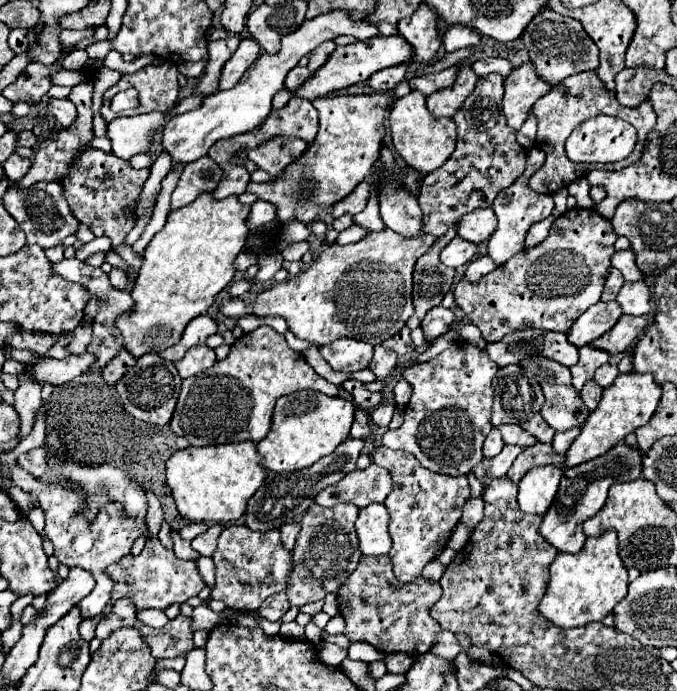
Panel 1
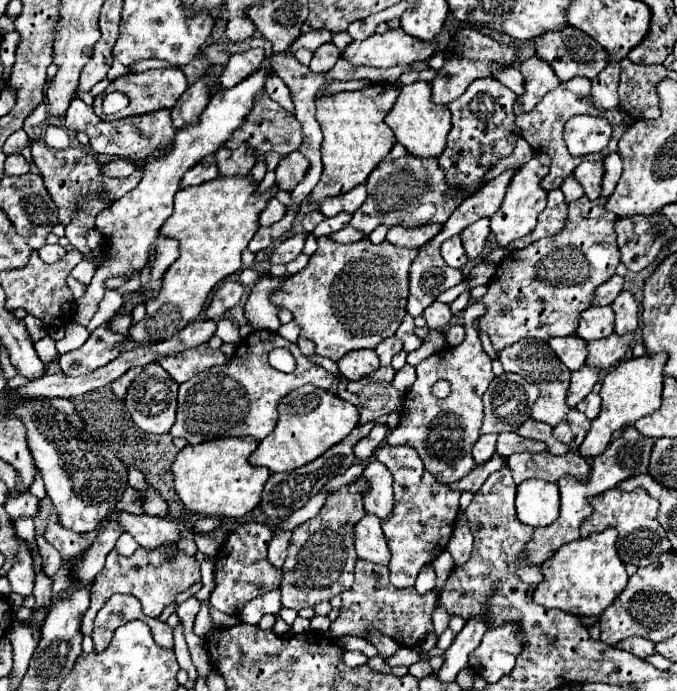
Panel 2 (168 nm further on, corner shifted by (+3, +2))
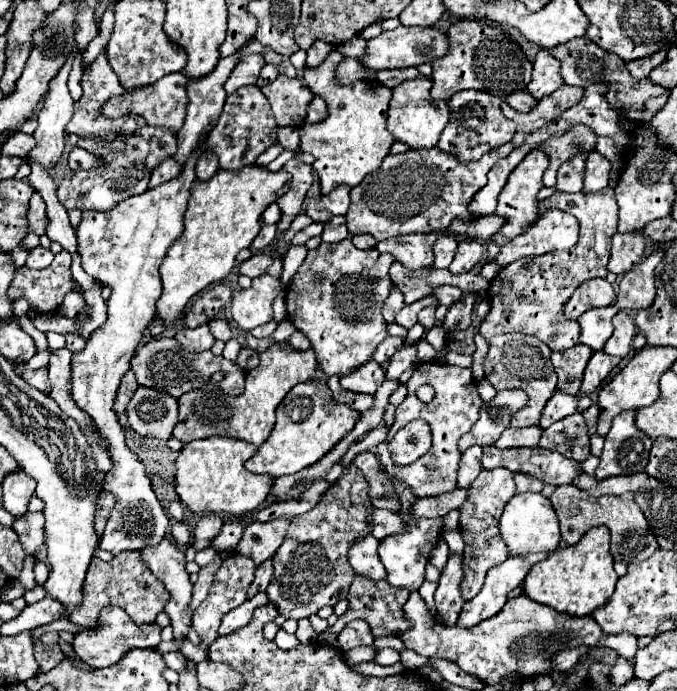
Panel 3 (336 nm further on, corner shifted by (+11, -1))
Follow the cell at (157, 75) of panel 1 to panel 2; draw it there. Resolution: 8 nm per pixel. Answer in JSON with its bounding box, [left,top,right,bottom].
[93,67,189,121]

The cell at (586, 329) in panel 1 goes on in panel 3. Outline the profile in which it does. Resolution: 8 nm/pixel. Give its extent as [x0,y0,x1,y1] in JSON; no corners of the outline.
[579,306,617,350]

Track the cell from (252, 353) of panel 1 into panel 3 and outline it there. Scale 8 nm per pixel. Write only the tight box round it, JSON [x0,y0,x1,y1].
[173,344,317,446]

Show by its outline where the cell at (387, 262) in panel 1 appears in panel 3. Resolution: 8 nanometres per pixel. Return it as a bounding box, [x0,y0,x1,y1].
[287,238,393,376]

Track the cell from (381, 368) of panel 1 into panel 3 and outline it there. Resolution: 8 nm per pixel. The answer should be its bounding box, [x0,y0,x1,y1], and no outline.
[375,336,403,364]

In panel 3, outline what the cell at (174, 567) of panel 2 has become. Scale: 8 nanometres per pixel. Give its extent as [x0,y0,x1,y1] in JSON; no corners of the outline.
[69,552,169,628]

